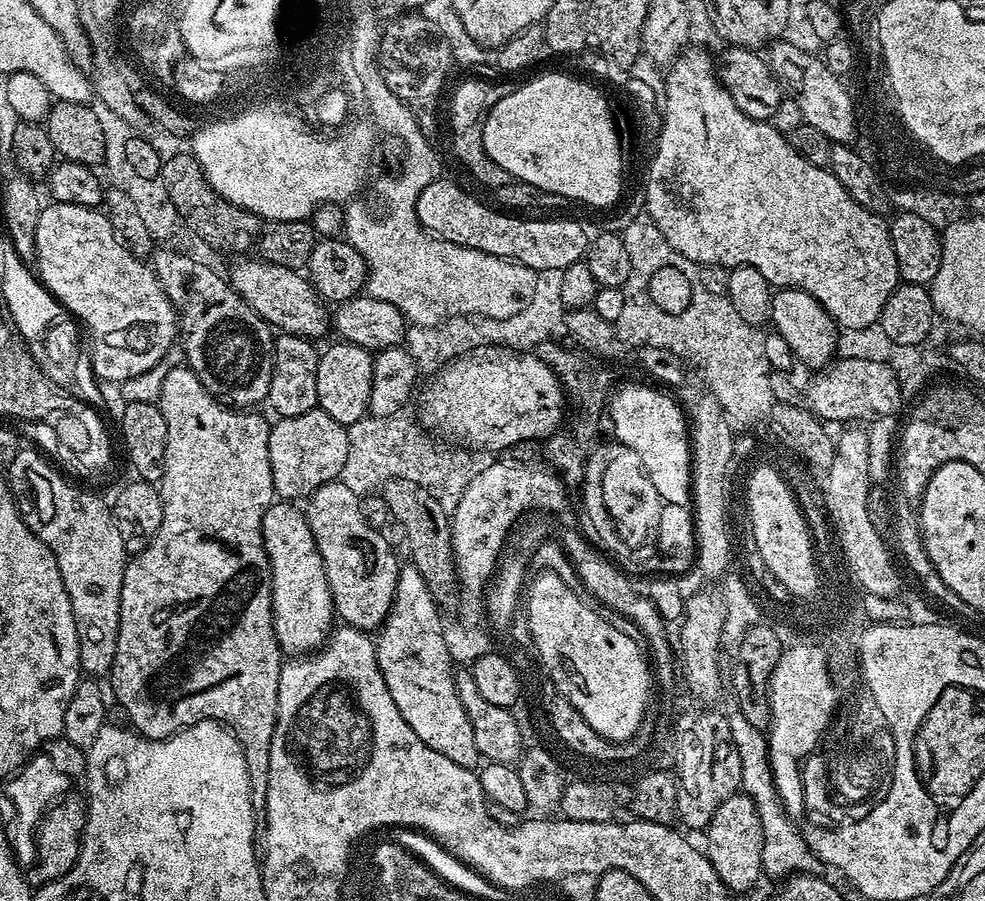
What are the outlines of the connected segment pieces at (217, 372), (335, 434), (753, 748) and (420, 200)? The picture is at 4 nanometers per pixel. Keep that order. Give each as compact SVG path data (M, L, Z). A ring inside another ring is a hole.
M160 247L153 251L150 264L168 301L178 310L178 340L181 345L184 343L182 356L198 382L229 408L248 410L259 400L267 401L274 343L270 325L210 265L184 252Z
M319 410L275 422L277 424L273 423L268 429L268 449L274 493L281 501L303 501L323 484L340 479L347 454L348 428L345 425L334 422L330 414Z
M728 702L722 708L724 717L730 722L730 738L734 738L734 746L738 746L738 758L742 762L742 778L740 787L743 795L754 802L758 810L758 818L762 822L762 872L767 876L787 878L793 874L816 874L821 871L821 861L815 851L804 841L797 825L784 810L784 803L776 792L772 781L772 771L768 761L768 738L754 726L750 726L748 719L738 710L735 702Z
M434 178L416 196L416 217L423 226L424 231L449 240L458 246L466 246L474 250L482 250L486 254L500 256L504 260L515 260L516 263L533 268L536 272L542 270L563 270L571 264L581 263L585 259L590 243L589 233L584 233L584 228L576 220L523 220L523 215L509 214L507 211L495 212L488 204L475 200L468 192L463 192L452 180Z

